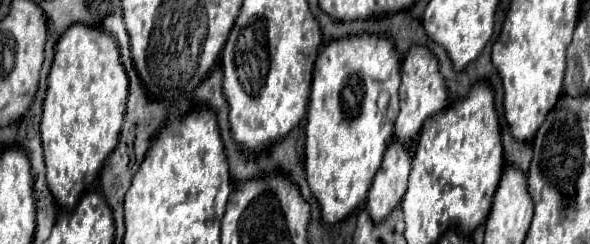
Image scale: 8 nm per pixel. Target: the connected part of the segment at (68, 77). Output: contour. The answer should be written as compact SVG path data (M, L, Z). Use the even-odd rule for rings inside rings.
M83 24L67 28L55 48L41 118L47 186L55 202L67 212L77 206L85 188L99 176L107 156L117 148L127 106L127 84L113 36Z

